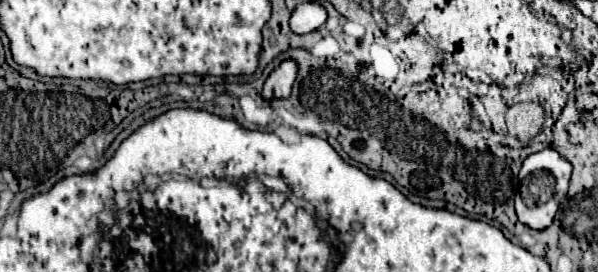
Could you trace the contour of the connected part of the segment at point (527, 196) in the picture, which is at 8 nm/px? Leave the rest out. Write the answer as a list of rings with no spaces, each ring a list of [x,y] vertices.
[[[544,149],[540,153],[526,157],[520,169],[520,189],[518,189],[518,195],[514,196],[518,221],[536,231],[550,227],[562,199],[566,197],[570,173],[572,173],[572,165],[566,159],[562,159],[554,149]]]

